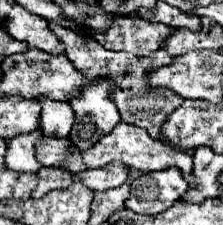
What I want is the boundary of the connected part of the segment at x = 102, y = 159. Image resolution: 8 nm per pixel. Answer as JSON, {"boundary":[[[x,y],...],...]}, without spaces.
{"boundary":[[[118,123],[112,133],[104,135],[96,145],[84,149],[84,153],[80,153],[86,167],[102,167],[102,165],[108,165],[112,161],[122,161],[124,165],[128,165],[130,169],[138,169],[142,173],[148,173],[148,171],[160,171],[160,169],[168,169],[168,167],[178,167],[184,175],[184,179],[188,183],[192,183],[192,157],[182,151],[182,149],[176,149],[174,145],[168,145],[164,143],[162,139],[152,139],[144,129],[136,129],[134,125],[128,125],[128,123]]]}

